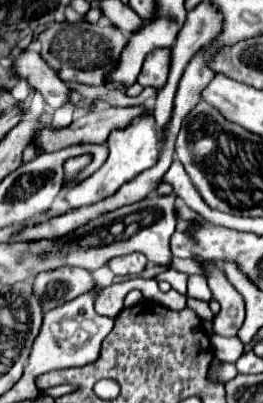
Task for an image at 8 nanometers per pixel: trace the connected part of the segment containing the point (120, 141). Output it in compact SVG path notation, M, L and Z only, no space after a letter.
M145 112L133 124L129 124L129 128L113 130L109 134L107 144L109 144L109 156L103 166L93 176L85 178L83 182L79 182L67 190L65 200L69 202L71 208L89 206L89 204L95 204L97 200L103 200L103 198L113 195L124 183L139 175L139 172L145 172L145 168L153 168L153 164L157 164L159 140L157 140L157 132L155 132L153 114Z

